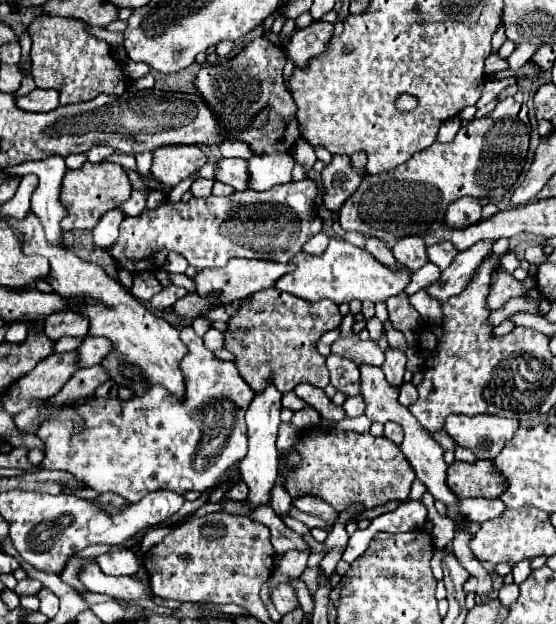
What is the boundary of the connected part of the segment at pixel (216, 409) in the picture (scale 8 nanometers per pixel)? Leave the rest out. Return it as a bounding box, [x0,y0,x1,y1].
[36,327,254,503]

